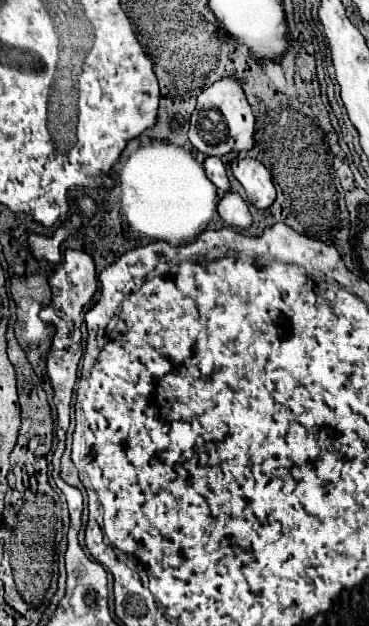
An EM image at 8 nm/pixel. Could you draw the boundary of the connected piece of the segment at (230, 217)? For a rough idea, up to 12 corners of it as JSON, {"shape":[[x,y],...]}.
{"shape":[[234,191],[218,201],[218,213],[230,227],[252,223],[246,201]]}

